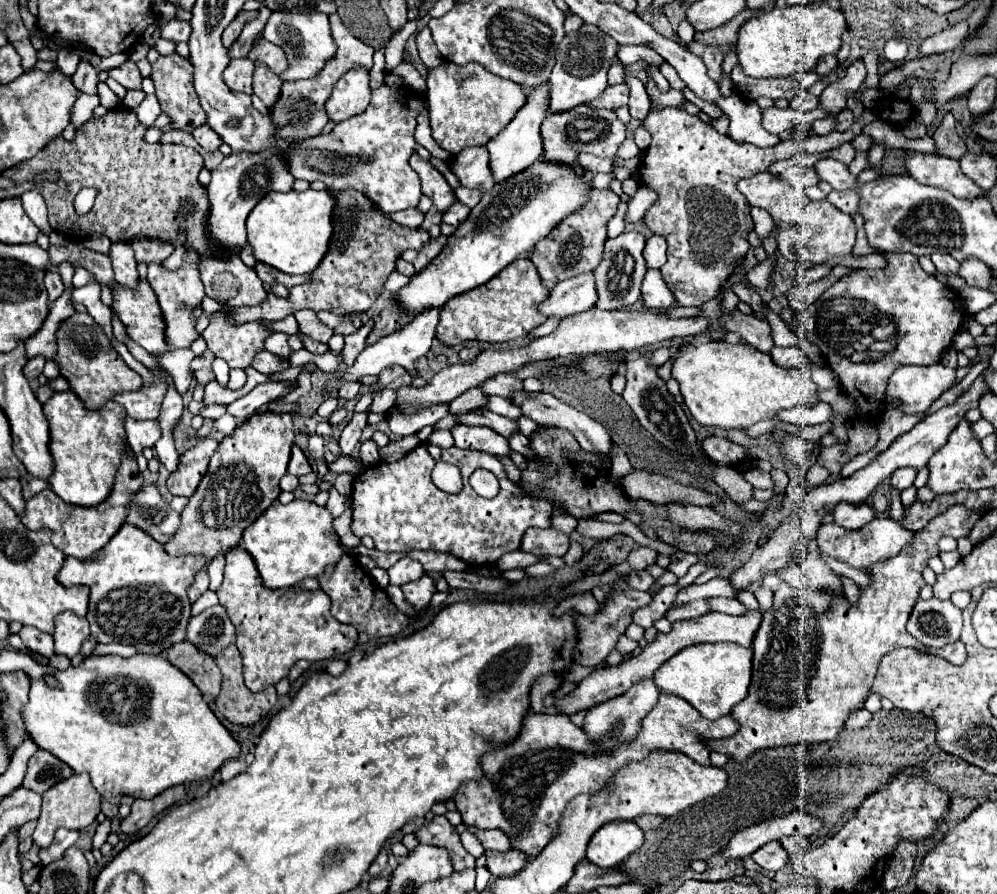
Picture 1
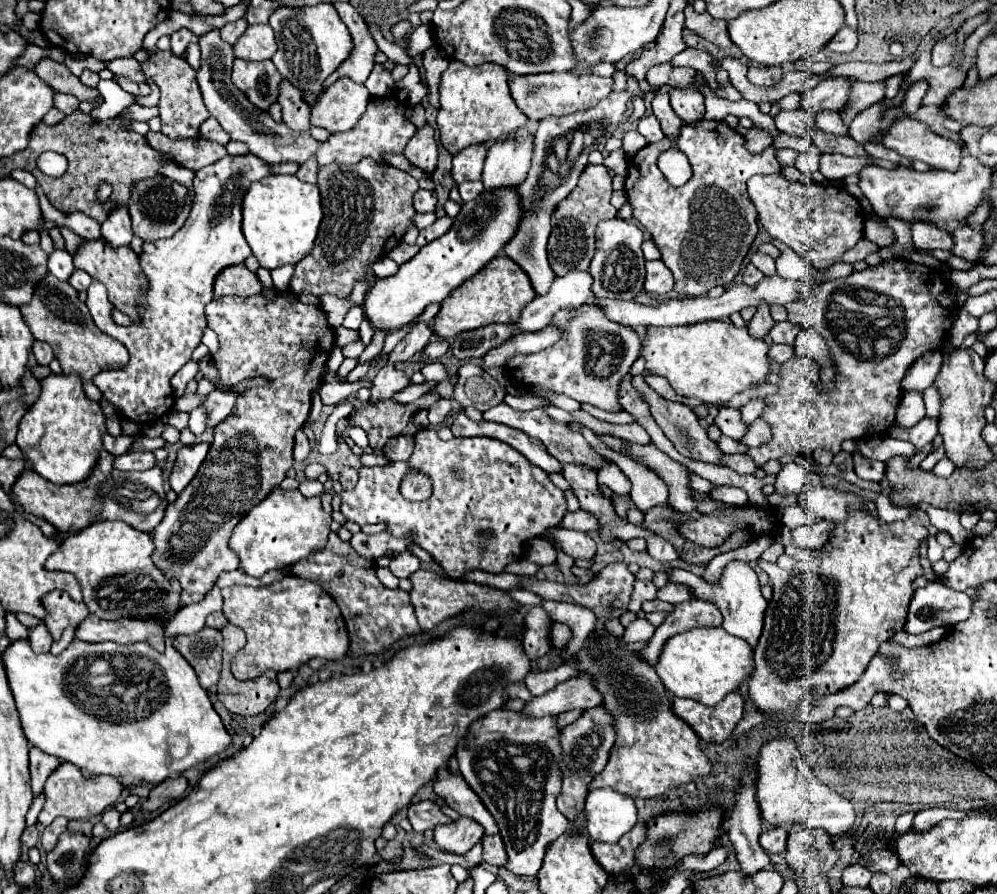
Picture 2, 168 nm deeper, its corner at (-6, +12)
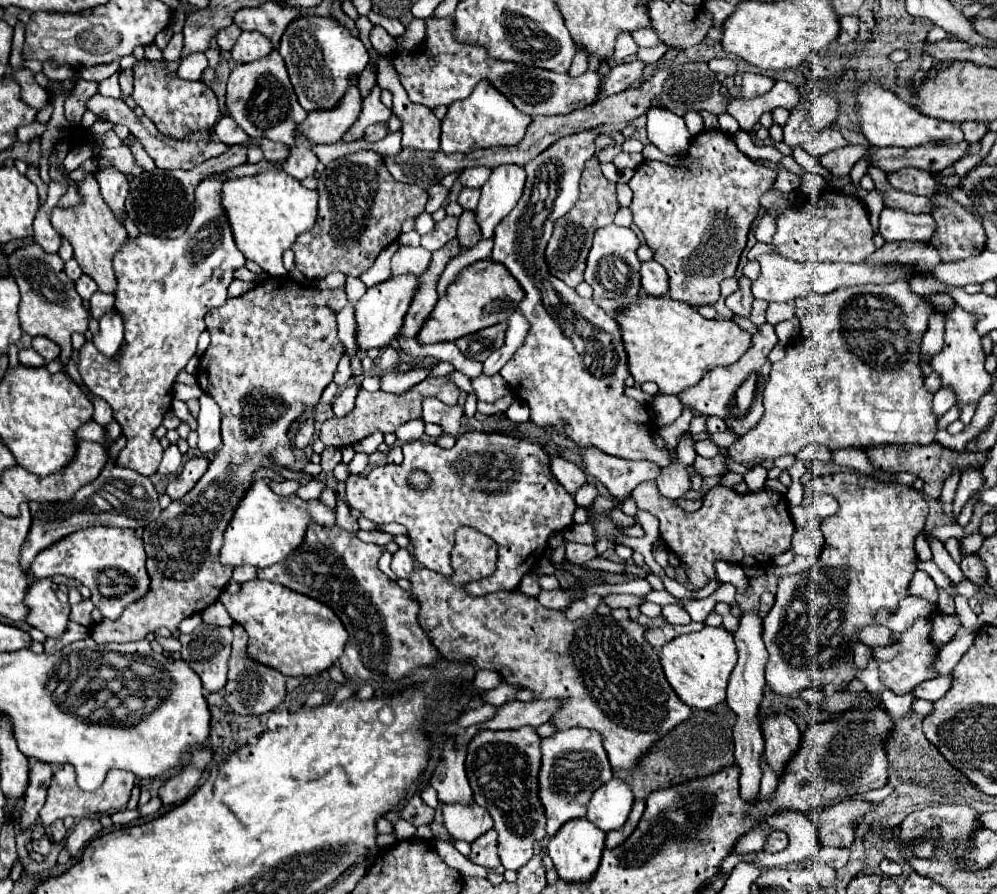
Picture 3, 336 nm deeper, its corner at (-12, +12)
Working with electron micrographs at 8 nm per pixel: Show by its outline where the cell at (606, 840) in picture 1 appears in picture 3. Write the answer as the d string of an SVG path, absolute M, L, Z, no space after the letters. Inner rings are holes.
M612 778L608 780L608 784L602 784L594 792L592 800L588 802L586 820L592 822L602 832L622 828L622 824L628 820L632 804L634 796L630 784L620 778Z

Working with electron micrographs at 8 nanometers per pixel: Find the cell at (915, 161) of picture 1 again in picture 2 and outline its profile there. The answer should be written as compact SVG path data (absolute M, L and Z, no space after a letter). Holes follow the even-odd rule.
M910 116L900 118L884 134L882 144L890 150L896 150L900 156L922 160L936 170L948 172L956 172L960 168L960 158L964 156L964 150L956 140L930 132L926 124Z

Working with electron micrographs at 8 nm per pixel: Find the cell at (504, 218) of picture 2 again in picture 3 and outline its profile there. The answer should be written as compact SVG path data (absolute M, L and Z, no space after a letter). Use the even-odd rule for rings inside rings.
M408 274L408 276L390 278L390 280L380 282L380 284L366 290L366 294L354 306L354 316L356 316L356 324L358 324L358 330L356 330L358 350L366 352L370 348L382 348L396 338L398 330L402 328L406 310L412 302L412 296L414 296L416 288L418 288L418 278Z

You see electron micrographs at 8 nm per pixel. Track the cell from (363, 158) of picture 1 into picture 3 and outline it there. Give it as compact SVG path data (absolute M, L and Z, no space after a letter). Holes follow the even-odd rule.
M374 124L374 126L366 128L366 140L370 140L370 142L376 142L376 140L384 138L386 134L388 134L388 130L386 130L384 124Z

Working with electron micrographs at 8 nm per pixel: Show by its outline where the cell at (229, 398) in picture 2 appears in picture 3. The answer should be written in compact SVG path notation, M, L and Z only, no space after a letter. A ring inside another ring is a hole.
M202 394L200 396L200 414L198 414L198 450L202 454L214 452L220 448L220 408L212 400L212 396Z

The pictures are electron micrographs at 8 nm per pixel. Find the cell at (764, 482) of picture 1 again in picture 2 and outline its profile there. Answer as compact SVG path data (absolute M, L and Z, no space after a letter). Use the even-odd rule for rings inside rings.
M726 454L722 458L722 462L724 462L724 466L728 466L740 474L754 474L758 470L754 460L750 460L750 456L746 456L746 454L730 454L730 456Z

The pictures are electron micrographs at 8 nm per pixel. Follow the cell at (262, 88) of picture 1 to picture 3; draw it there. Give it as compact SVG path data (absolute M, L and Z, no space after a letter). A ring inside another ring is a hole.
M296 136L296 146L290 152L290 158L282 164L282 170L292 176L294 180L304 180L306 176L312 176L318 164L316 154L310 150L310 146L314 146L310 140L304 140L302 136Z

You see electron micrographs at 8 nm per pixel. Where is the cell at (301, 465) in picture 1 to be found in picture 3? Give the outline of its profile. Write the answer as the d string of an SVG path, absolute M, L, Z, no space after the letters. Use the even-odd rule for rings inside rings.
M308 418L298 426L296 436L294 436L294 446L298 450L304 450L312 440L314 440L314 426L312 426L312 420Z

